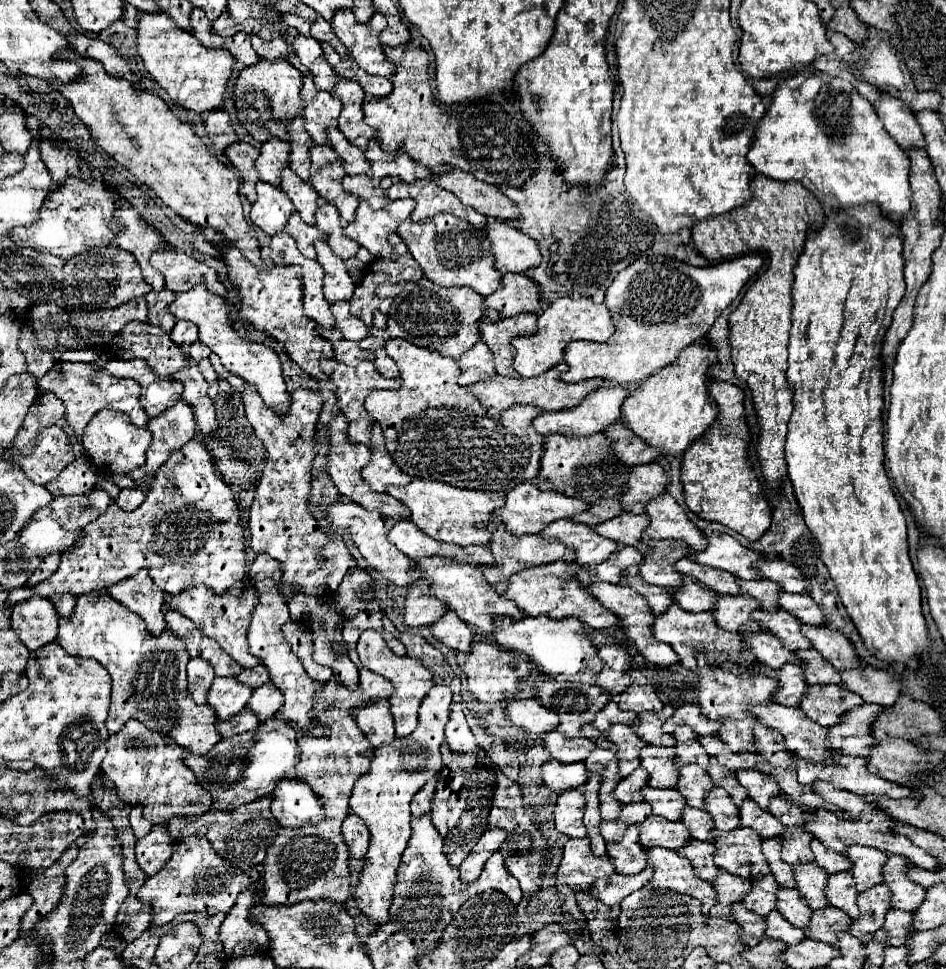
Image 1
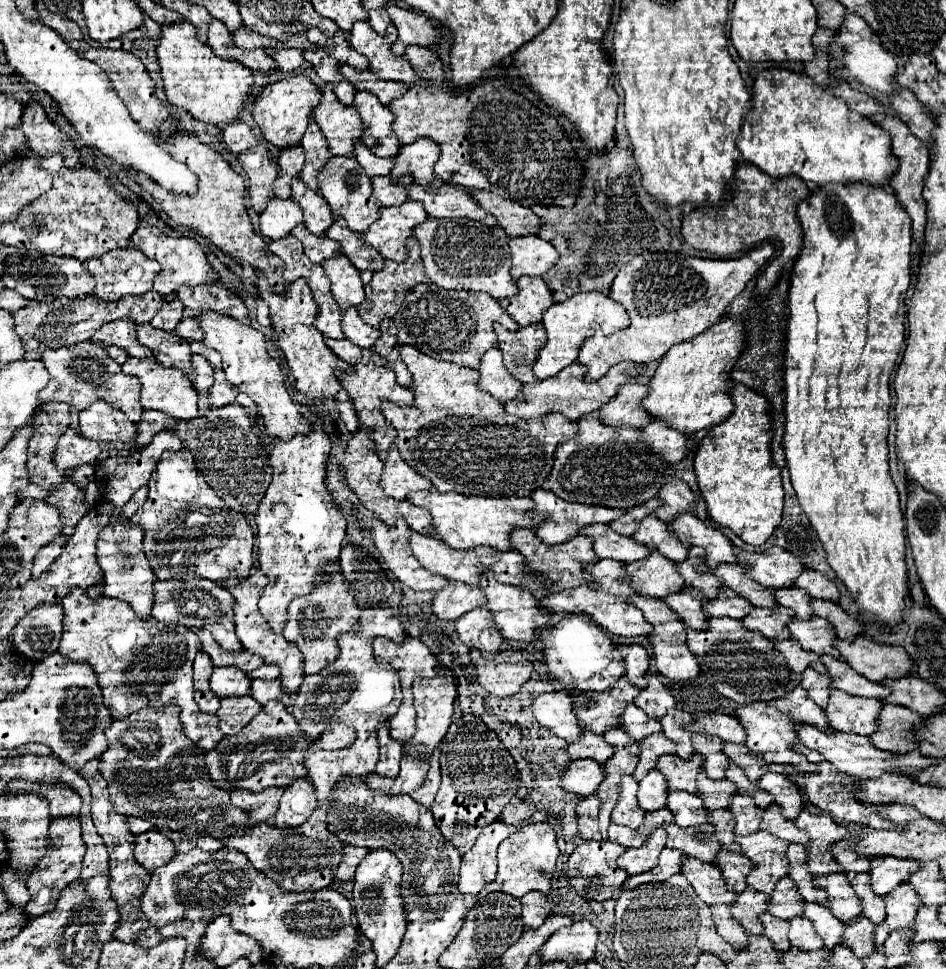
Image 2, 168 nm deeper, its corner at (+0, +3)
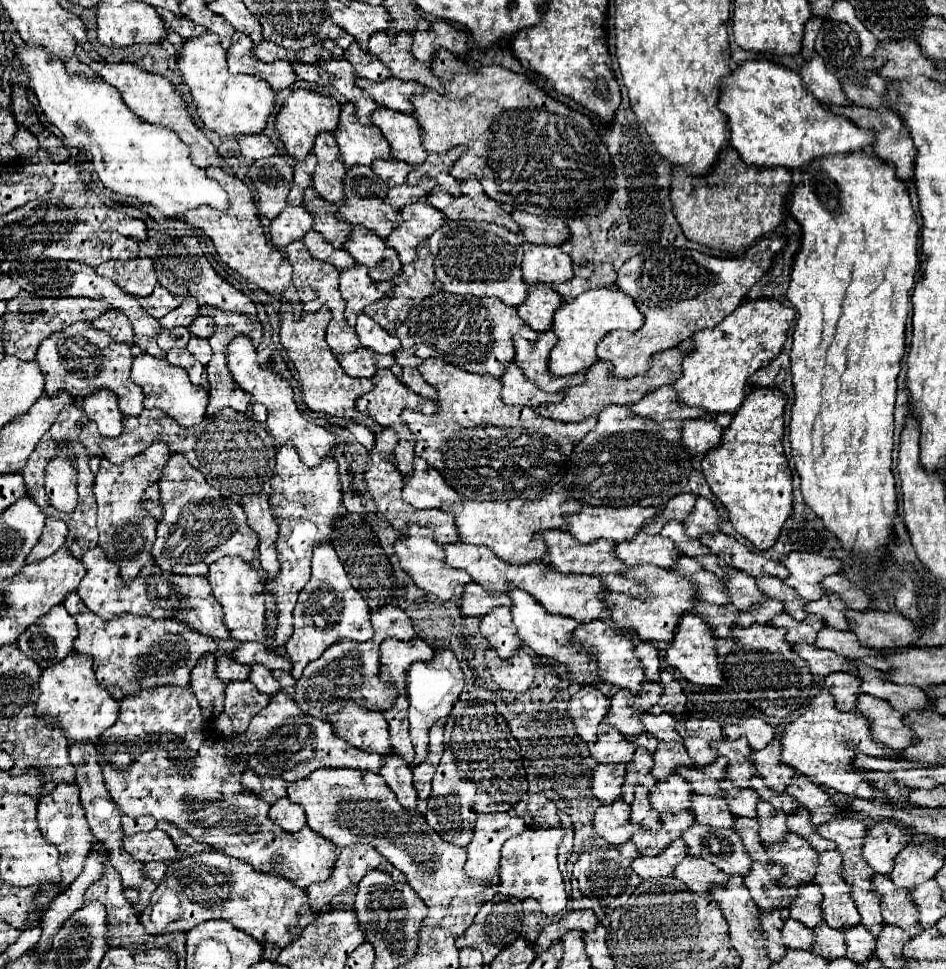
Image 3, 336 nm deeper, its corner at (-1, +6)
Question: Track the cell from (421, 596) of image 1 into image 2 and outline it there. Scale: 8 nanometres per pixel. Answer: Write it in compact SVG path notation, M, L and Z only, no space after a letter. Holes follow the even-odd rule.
M449 580L443 590L435 592L431 600L431 610L441 620L457 620L465 612L483 606L483 600L485 598L481 596L481 590L477 590L475 586Z

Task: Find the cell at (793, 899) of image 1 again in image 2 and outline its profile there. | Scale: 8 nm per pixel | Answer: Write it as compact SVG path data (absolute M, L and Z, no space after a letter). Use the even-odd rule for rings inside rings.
M803 902L803 916L813 924L813 930L823 938L825 948L835 948L841 944L843 922L831 916L831 912L815 902Z

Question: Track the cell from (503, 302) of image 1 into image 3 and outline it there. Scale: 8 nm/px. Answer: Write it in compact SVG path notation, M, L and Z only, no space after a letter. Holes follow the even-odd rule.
M536 285L534 289L530 289L526 305L518 307L518 315L536 333L544 333L552 329L554 313L562 303L562 297L550 285Z

